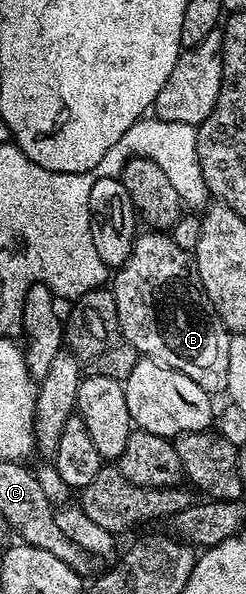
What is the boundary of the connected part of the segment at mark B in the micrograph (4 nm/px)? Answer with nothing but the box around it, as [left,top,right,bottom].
[110,230,230,394]

